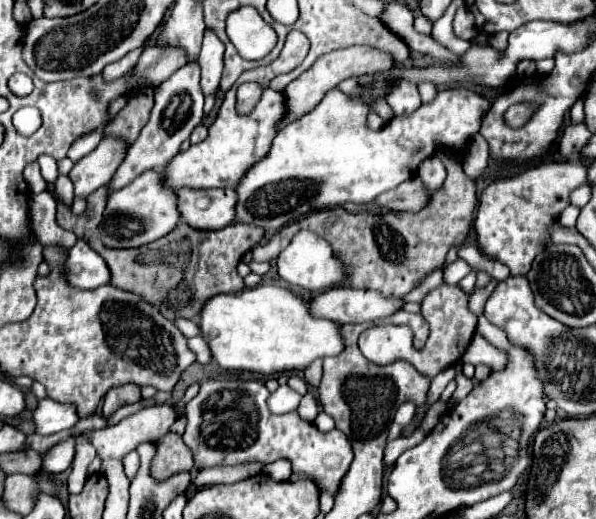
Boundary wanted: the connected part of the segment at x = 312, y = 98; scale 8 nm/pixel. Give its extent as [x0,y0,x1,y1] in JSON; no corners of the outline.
[280,46,394,126]

